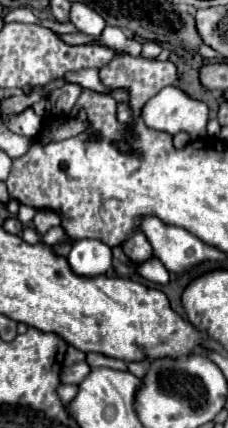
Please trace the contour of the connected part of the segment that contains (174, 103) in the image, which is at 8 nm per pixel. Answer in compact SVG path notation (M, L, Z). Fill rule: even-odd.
M177 85L163 87L157 95L147 99L141 109L143 121L149 129L165 133L189 133L191 141L197 141L207 135L209 109L203 101L189 97Z

